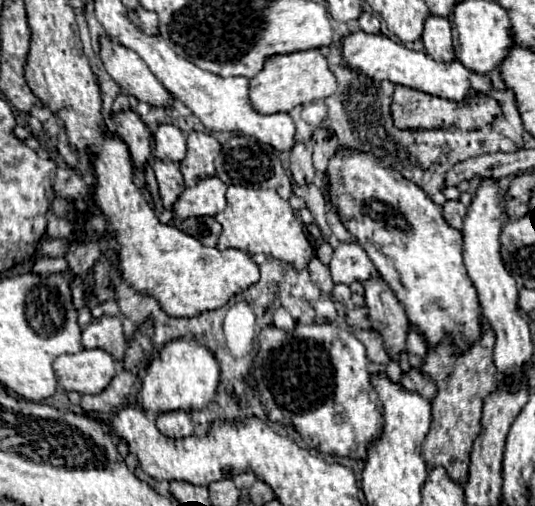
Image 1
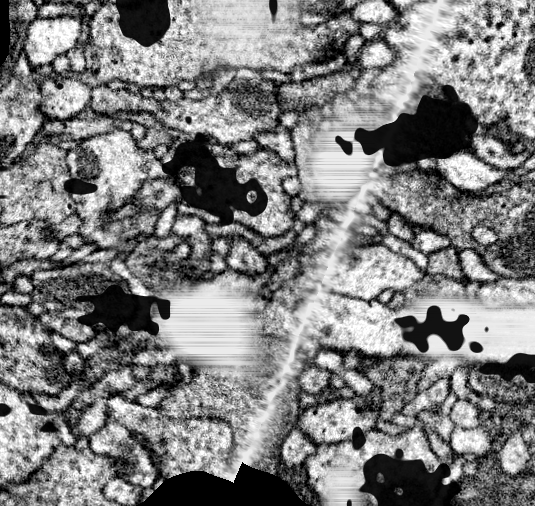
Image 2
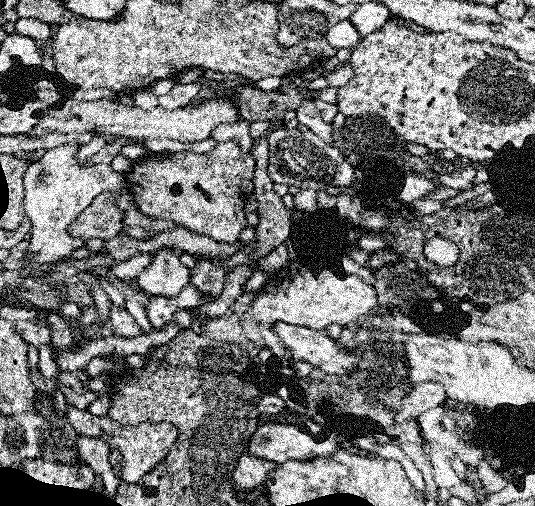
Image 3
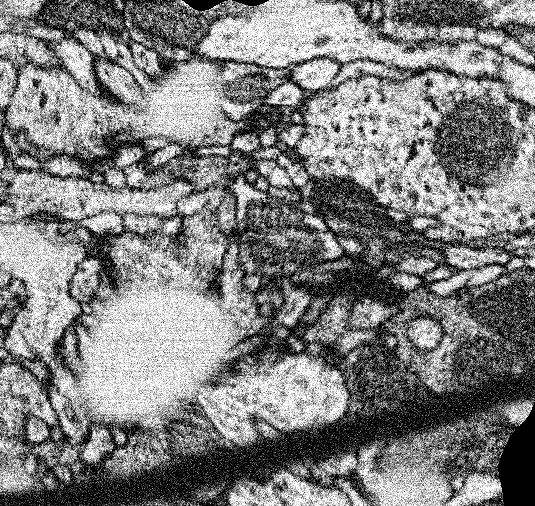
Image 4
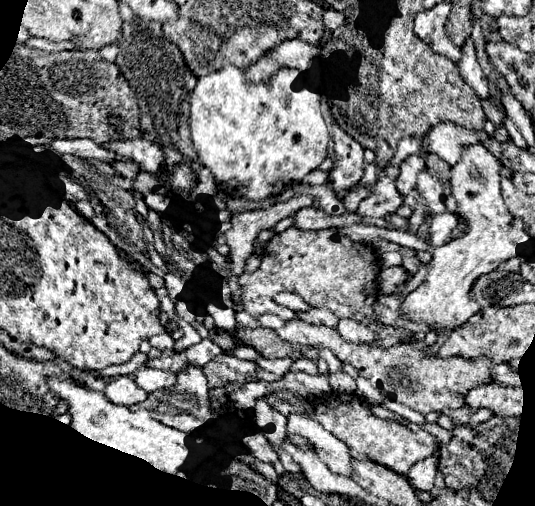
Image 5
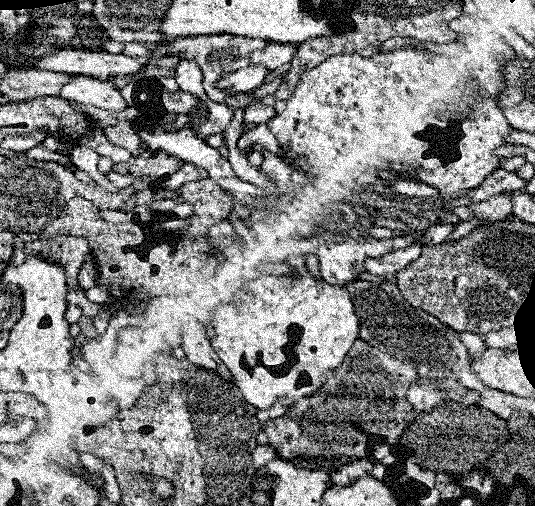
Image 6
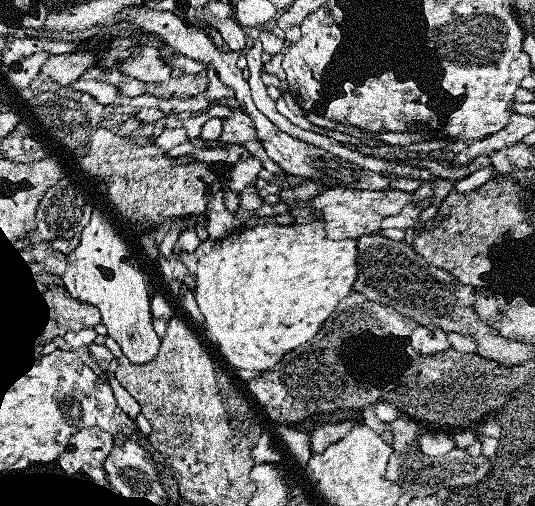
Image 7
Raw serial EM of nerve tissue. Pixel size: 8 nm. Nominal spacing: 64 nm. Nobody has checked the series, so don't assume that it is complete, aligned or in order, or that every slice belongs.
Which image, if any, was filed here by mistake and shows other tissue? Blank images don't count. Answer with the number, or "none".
1

